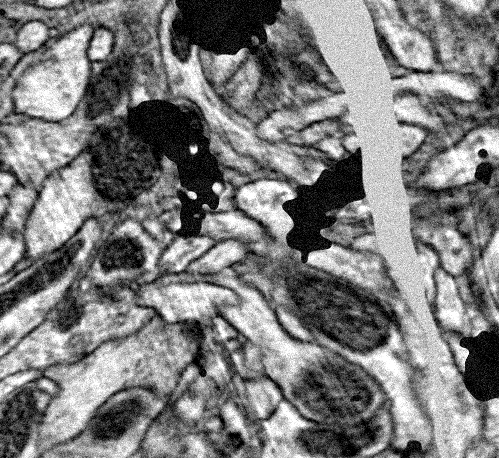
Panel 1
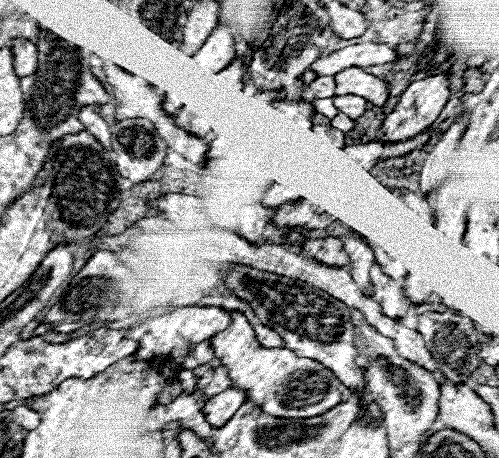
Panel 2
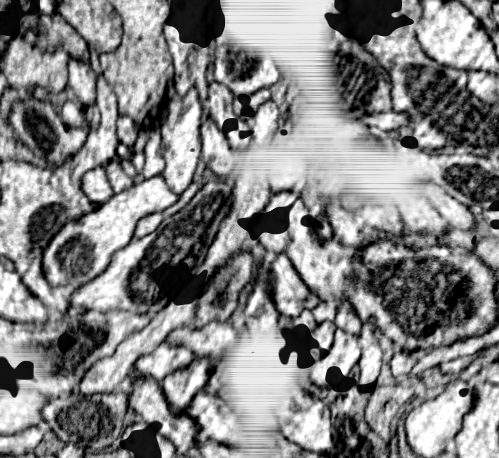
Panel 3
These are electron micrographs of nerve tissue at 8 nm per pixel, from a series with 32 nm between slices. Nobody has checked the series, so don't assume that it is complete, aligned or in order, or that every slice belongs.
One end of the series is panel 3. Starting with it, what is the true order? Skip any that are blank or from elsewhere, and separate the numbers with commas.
3, 2, 1

